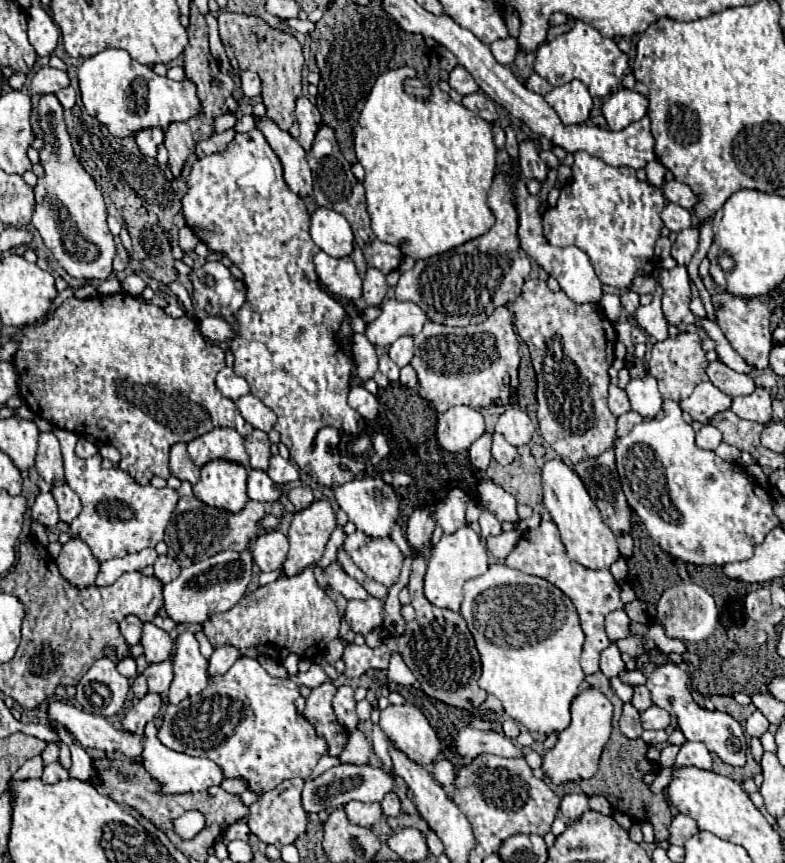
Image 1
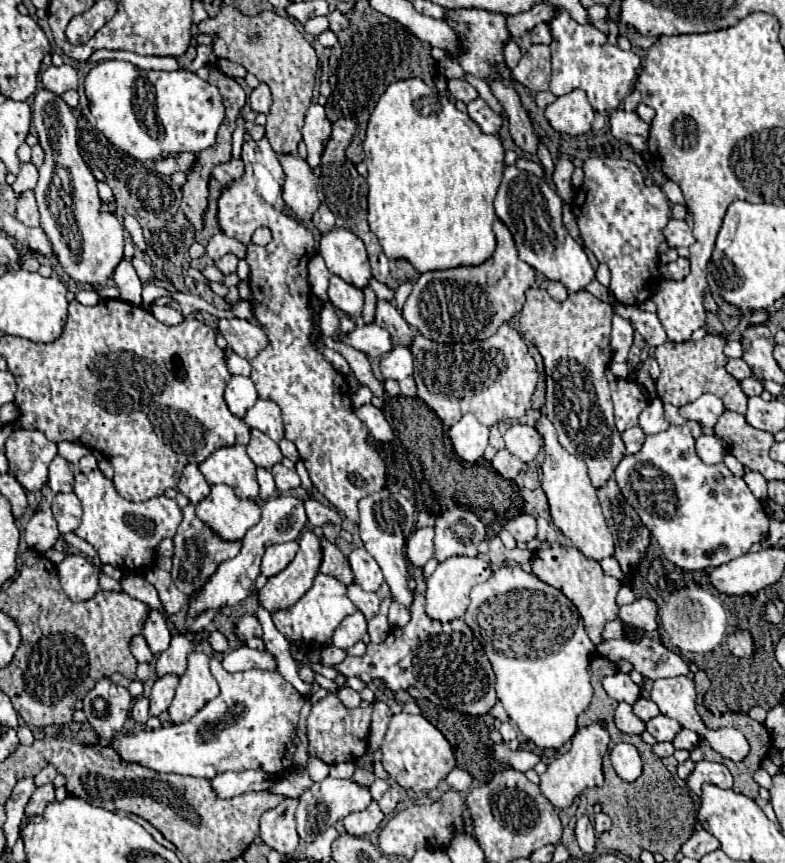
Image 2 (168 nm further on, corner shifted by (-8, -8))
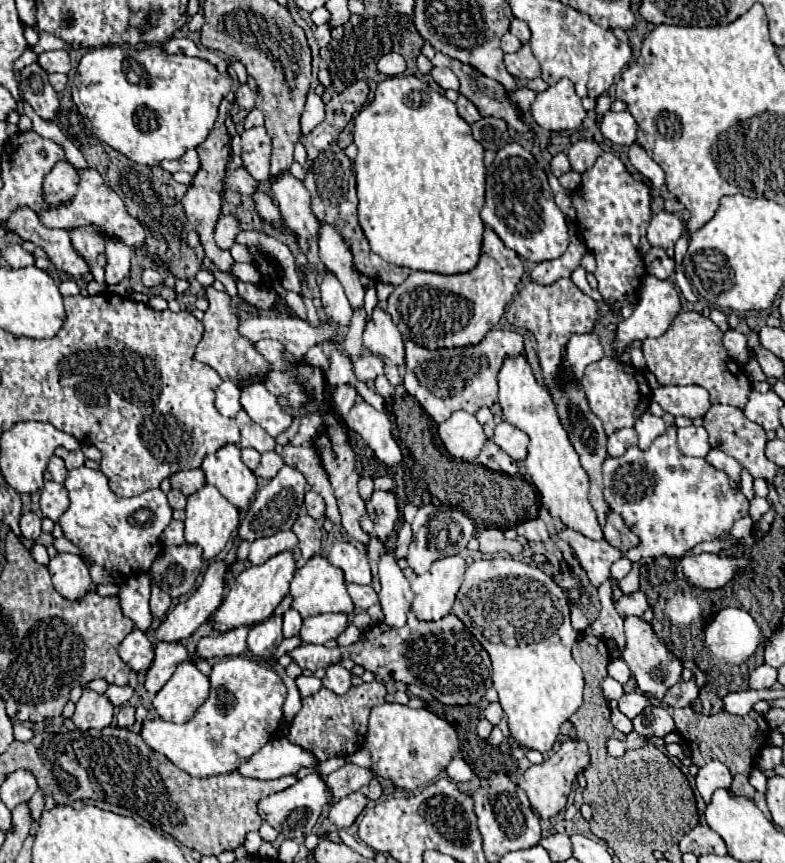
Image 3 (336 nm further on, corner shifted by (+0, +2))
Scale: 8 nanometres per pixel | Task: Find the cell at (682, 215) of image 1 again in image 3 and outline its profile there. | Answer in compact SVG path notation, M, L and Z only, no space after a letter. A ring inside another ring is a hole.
M668 211L656 213L650 221L646 237L652 247L674 247L674 243L682 237L682 221Z

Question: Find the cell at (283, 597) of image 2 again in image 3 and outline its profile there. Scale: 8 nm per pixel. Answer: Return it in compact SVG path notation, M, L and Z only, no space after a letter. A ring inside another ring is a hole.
M290 551L278 553L276 557L268 559L264 565L244 569L234 579L234 585L230 587L222 605L212 613L216 629L228 631L228 629L236 629L242 625L252 625L252 623L260 623L260 621L268 619L274 613L274 609L278 607L278 603L288 595L288 587L290 587L290 581L294 577L296 569L298 569L298 565Z

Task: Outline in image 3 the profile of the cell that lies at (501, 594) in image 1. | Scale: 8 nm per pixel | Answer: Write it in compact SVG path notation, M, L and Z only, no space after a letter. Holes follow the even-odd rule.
M512 557L478 559L466 569L466 577L458 591L452 613L480 641L492 659L492 681L506 713L512 737L522 747L548 753L558 741L560 725L568 721L568 717L582 705L584 691L582 669L572 657L572 645L576 643L578 633L570 625L570 603L566 593L536 565Z

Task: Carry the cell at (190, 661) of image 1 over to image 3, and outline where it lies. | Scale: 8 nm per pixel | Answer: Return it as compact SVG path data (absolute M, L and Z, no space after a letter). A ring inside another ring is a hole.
M188 657L178 665L172 679L156 693L154 709L164 721L184 723L206 701L210 691L210 679L198 671Z

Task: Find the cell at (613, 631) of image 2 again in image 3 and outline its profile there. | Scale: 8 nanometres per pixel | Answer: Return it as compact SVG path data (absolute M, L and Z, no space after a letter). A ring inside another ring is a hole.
M572 607L572 627L576 629L576 631L586 631L588 627L590 627L590 623L588 623L588 619L586 619L586 615L578 609L578 607Z

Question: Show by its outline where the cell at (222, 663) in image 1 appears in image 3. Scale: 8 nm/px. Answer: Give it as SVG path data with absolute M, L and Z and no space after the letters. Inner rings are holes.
M272 615L258 627L254 627L248 635L248 649L256 655L268 661L276 647L282 643L282 617Z

